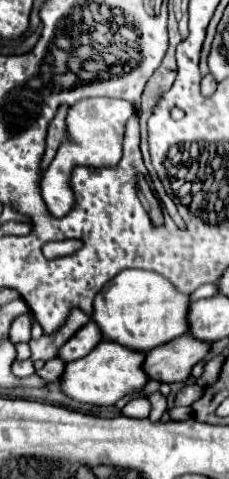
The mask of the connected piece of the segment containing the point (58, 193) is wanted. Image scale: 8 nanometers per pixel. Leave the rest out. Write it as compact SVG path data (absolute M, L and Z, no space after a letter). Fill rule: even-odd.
M86 98L76 102L68 110L68 142L60 144L54 160L50 162L42 178L42 198L54 216L66 216L76 204L76 196L70 186L70 174L76 166L113 167L120 162L124 124L132 114L134 108L130 106L130 102L116 98Z

